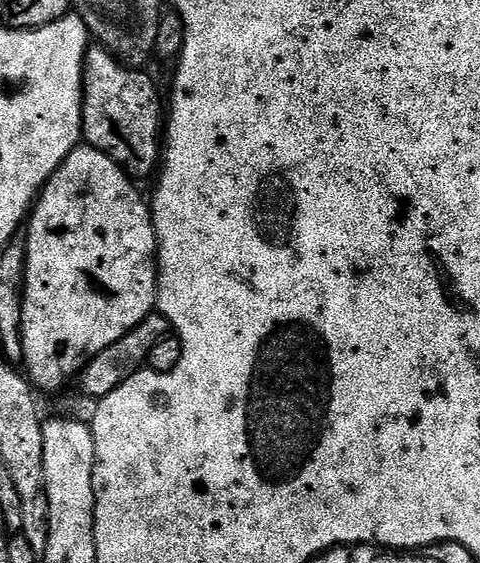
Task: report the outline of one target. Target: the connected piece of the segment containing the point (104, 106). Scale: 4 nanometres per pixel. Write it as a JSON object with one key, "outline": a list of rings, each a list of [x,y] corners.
{"outline":[[[91,47],[83,59],[83,135],[92,149],[99,149],[119,162],[132,178],[156,172],[161,157],[161,130],[165,109],[159,106],[155,81],[138,68],[124,65],[102,47]]]}

